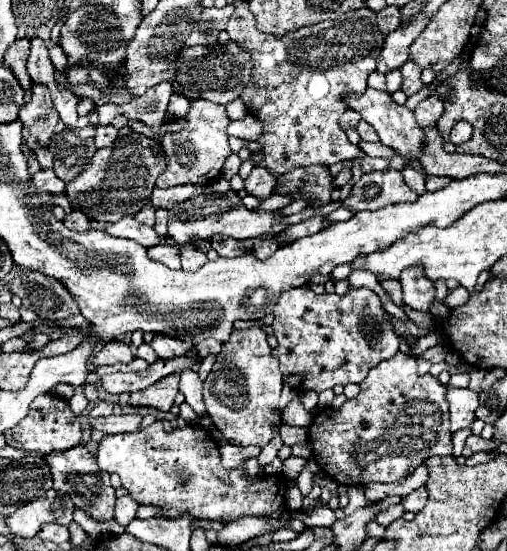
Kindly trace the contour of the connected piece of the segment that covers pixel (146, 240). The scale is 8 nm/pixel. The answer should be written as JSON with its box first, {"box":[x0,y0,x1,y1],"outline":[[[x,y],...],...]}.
{"box":[103,217,161,247],"outline":[[[123,217],[121,221],[117,221],[117,223],[105,223],[103,227],[105,227],[107,233],[111,233],[115,237],[127,237],[127,239],[139,241],[145,247],[151,247],[151,245],[161,243],[155,233],[149,235],[149,229],[141,229],[143,225],[139,221],[135,221],[133,217]]]}

